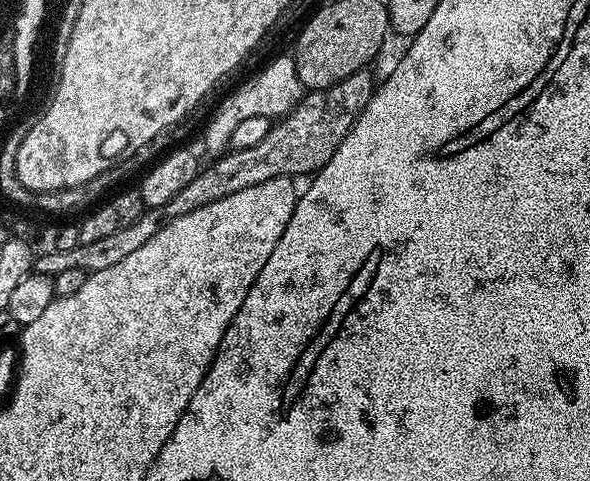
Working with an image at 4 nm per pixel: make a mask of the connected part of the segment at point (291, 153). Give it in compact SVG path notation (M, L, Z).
M365 69L348 76L348 80L340 80L340 84L309 91L289 114L271 125L260 144L252 144L252 148L229 149L215 157L211 161L214 163L211 166L203 165L192 184L180 188L180 192L176 192L168 204L143 209L141 216L133 224L128 224L128 228L119 228L101 240L92 240L92 244L79 242L76 248L68 252L54 250L50 254L39 253L34 259L33 273L55 276L68 269L82 269L87 274L104 272L104 268L112 268L112 264L120 264L120 260L126 259L131 252L144 248L144 244L148 244L148 240L152 240L152 236L156 236L156 232L160 232L167 222L200 208L203 202L220 200L220 196L232 196L232 192L240 192L252 184L262 184L264 180L317 174L324 164L328 164L328 160L332 160L332 152L344 144L344 136L348 136L360 112L364 112L375 89L375 77L369 69Z

